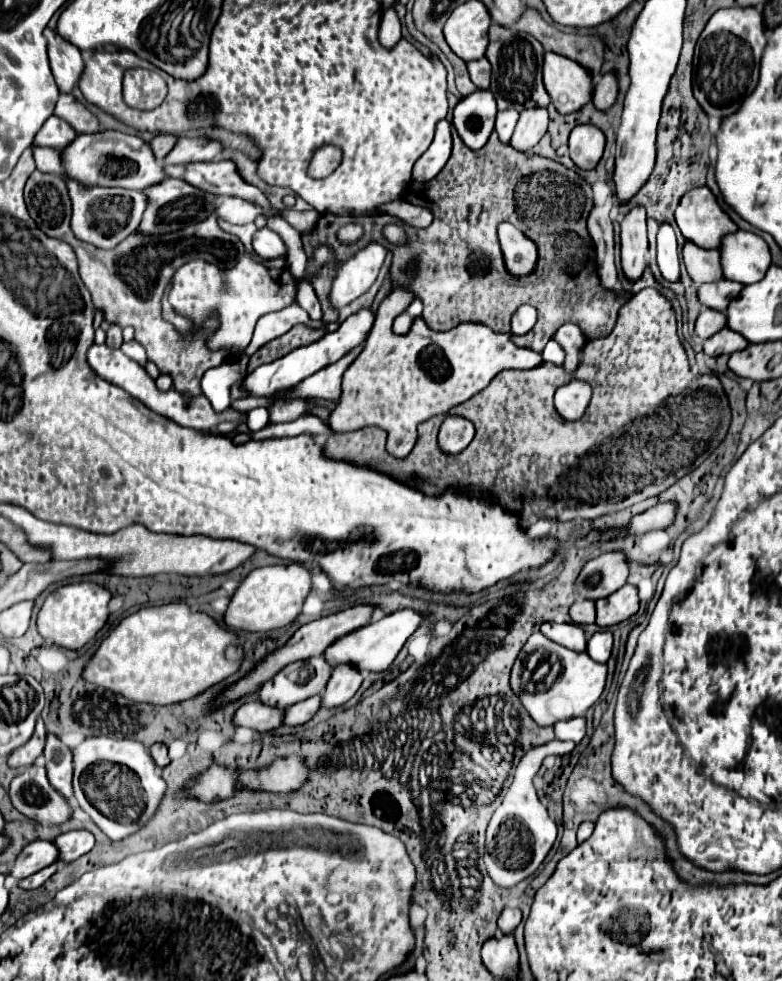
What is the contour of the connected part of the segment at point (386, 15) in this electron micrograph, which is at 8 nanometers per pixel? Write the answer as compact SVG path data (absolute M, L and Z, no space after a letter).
M393 7L383 9L381 15L381 29L379 29L379 41L383 47L393 47L401 39L401 21Z

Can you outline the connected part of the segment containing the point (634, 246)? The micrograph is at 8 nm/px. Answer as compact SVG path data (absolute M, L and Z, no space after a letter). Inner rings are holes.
M633 207L621 221L621 265L627 279L637 281L647 265L645 207Z

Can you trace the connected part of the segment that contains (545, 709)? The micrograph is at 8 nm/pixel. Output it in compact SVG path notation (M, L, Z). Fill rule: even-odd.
M541 633L533 635L531 649L527 649L527 643L523 647L523 655L515 661L511 669L511 689L521 699L521 705L531 715L531 719L541 725L553 725L563 719L585 715L585 711L601 697L607 677L607 665L593 661L587 653L575 653L571 649L565 649L549 639L545 639ZM537 639L537 643L535 643ZM529 653L541 653L545 655L541 661L537 661L535 667L529 667ZM547 655L557 655L561 669L555 673L555 669L547 669Z

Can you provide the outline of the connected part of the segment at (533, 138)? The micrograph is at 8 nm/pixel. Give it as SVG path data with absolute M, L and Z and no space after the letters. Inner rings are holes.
M533 107L521 111L521 117L517 121L515 133L511 137L511 145L519 151L531 151L533 145L547 133L547 109L545 107Z

